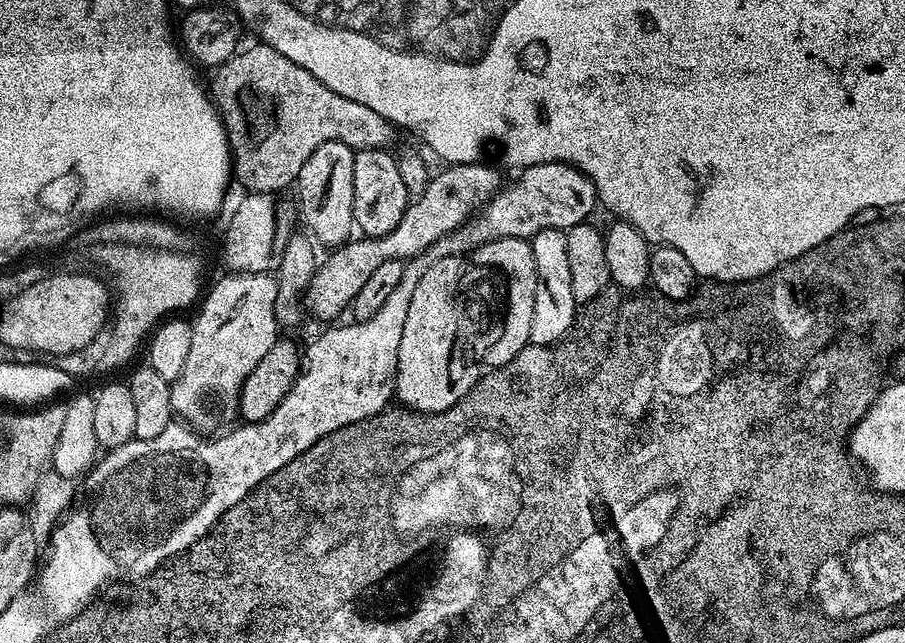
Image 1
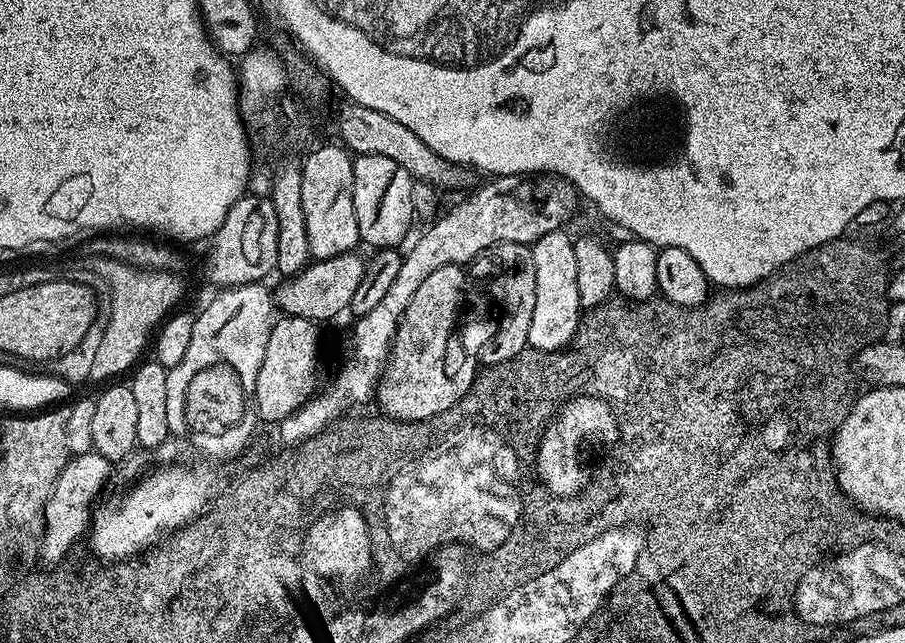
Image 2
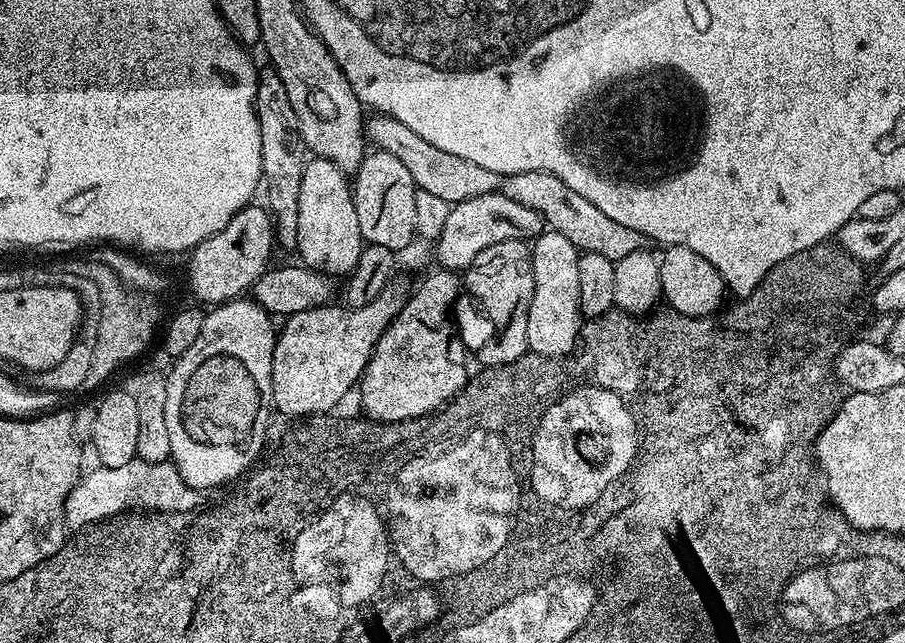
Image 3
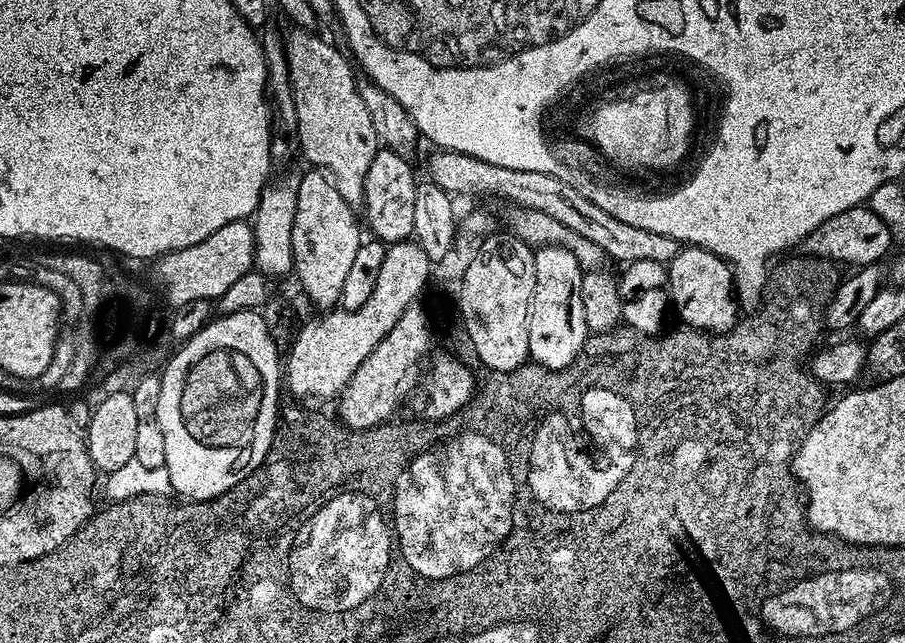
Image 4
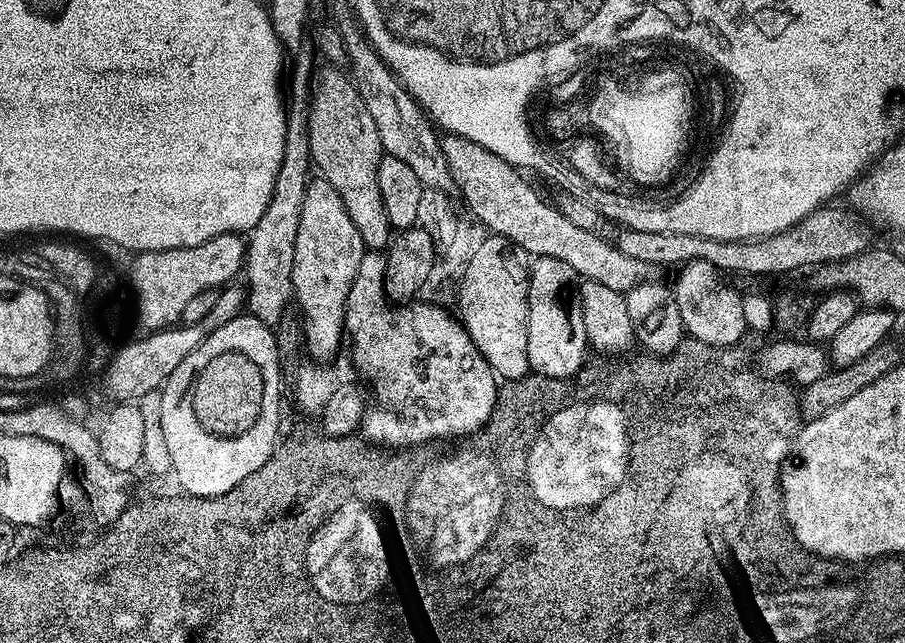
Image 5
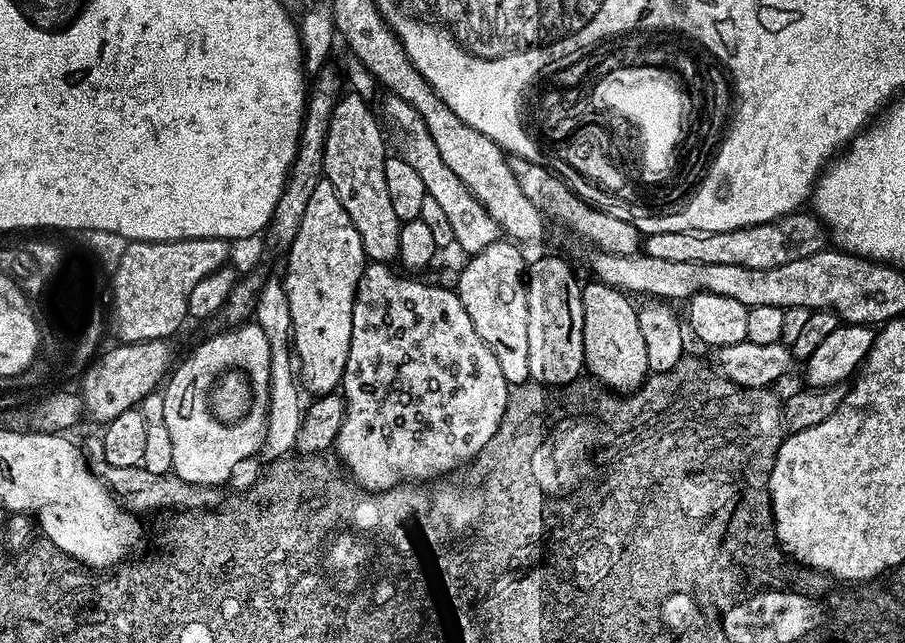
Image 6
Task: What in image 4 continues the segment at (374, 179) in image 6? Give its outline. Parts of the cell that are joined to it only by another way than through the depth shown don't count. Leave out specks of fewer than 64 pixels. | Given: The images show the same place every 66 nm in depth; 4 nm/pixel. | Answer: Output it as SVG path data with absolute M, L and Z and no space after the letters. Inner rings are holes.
M293 27L291 31L292 33L284 40L284 54L288 59L288 73L296 107L296 139L299 155L304 155L312 163L309 165L313 169L327 175L338 190L338 194L342 194L344 201L353 210L363 209L366 204L364 175L366 170L370 170L370 162L374 162L378 141L374 122L370 122L370 110L366 110L366 102L362 102L357 77L352 77L353 61L343 51L340 53L330 41L315 36L317 34L315 31L300 27Z

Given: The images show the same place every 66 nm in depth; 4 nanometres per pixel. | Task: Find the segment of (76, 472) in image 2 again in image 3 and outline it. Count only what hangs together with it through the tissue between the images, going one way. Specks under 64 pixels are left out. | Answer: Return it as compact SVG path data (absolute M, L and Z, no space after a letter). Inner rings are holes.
M136 457L123 466L96 466L96 469L89 473L83 473L64 504L64 520L72 529L79 530L133 510L195 512L205 505L204 496L205 493L201 489L192 488L186 483L170 460L152 464Z

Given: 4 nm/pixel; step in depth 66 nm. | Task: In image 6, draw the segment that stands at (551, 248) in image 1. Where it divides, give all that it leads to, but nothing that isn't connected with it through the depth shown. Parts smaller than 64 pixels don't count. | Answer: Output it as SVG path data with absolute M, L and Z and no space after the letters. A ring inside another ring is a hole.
M544 256L531 261L526 272L528 309L530 310L530 377L540 386L559 386L581 379L584 367L584 311L582 310L581 281L576 281L572 268L556 256Z

